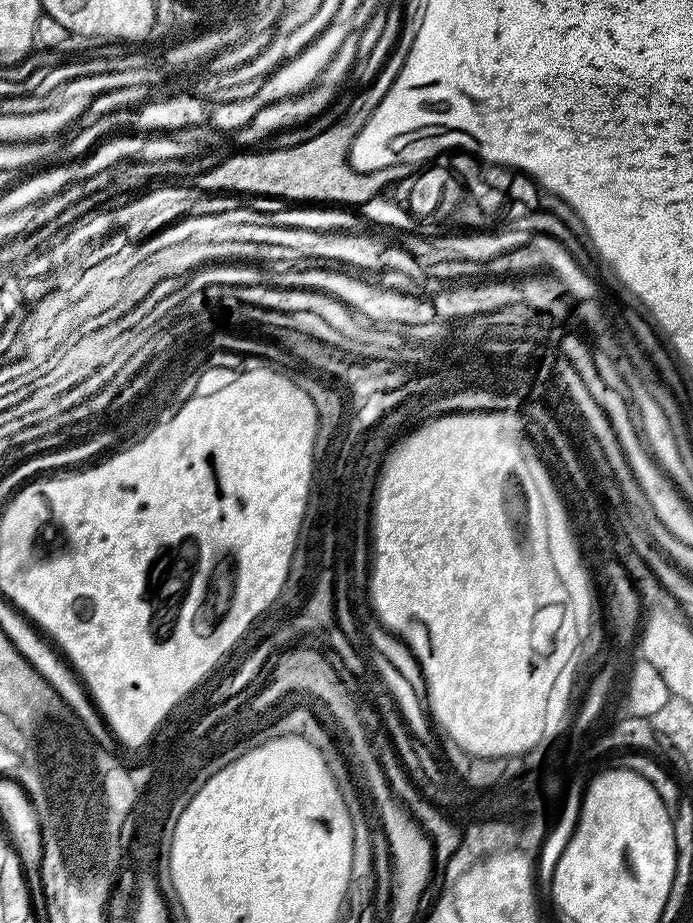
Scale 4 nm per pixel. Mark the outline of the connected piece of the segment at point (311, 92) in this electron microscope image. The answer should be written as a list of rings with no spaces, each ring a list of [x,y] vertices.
[[[351,35],[342,42],[342,46],[338,47],[338,52],[334,54],[329,65],[322,70],[320,77],[304,92],[300,92],[296,96],[284,97],[280,101],[270,102],[262,107],[262,110],[258,111],[258,114],[251,118],[250,122],[233,128],[230,132],[233,149],[255,149],[257,146],[263,145],[268,137],[276,133],[284,132],[288,128],[296,128],[310,120],[320,118],[338,100],[338,97],[341,95],[339,94],[340,87],[343,86],[344,79],[346,82],[351,77],[352,70],[358,63],[358,57],[361,55],[361,52],[360,44],[356,39],[355,35]]]

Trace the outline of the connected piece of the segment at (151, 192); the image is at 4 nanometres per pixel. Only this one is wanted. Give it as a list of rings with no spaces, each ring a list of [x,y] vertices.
[[[186,182],[158,184],[131,197],[130,202],[110,210],[108,221],[120,230],[122,226],[123,232],[130,237],[130,240],[140,240],[145,236],[157,235],[166,225],[188,215],[220,214],[242,207],[258,210],[259,213],[272,213],[272,208],[274,208],[274,204],[270,202],[270,196],[248,193],[209,193],[194,184],[188,186],[180,183]]]

